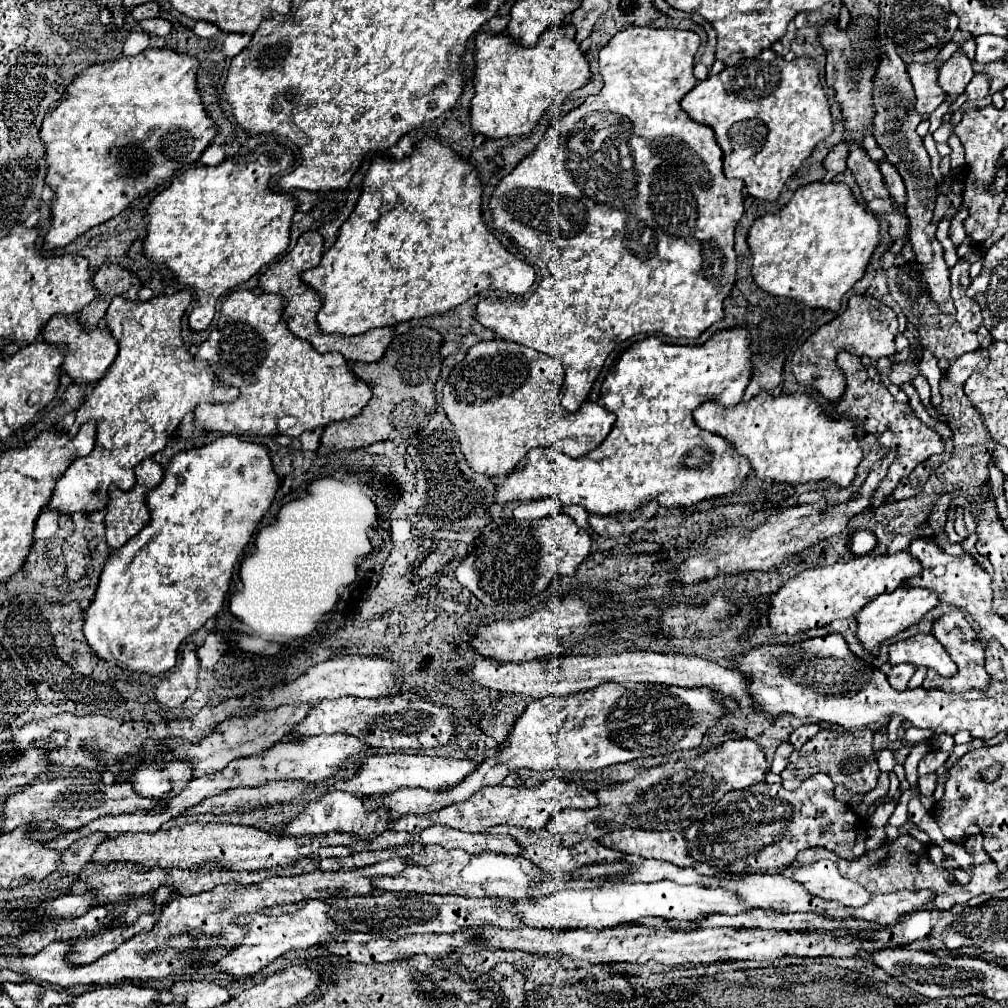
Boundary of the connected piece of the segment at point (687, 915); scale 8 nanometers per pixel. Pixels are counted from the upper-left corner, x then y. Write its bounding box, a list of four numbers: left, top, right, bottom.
[511,880,749,932]

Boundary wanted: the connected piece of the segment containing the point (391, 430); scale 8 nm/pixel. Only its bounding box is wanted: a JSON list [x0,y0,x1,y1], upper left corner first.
[319,326,443,454]

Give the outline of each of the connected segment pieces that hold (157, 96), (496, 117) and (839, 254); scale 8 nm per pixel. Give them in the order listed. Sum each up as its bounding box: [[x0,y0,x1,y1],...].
[[41,48,217,250],[471,24,591,138],[749,182,881,312]]

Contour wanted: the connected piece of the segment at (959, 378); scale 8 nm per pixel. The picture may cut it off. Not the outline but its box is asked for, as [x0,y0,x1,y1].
[945,348,989,384]

